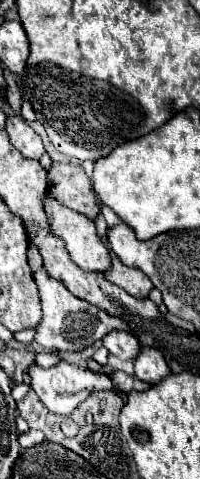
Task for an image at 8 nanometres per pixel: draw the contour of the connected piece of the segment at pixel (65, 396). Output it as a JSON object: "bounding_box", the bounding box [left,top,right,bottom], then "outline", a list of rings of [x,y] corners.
{"bounding_box":[27,361,123,415],"outline":[[[59,361],[55,367],[51,369],[41,369],[39,365],[31,363],[27,367],[27,373],[31,377],[31,389],[37,393],[37,397],[41,399],[41,403],[51,411],[51,413],[57,413],[57,415],[69,415],[79,403],[83,403],[93,391],[115,391],[119,395],[123,395],[123,391],[119,391],[113,381],[107,377],[107,375],[99,375],[91,369],[83,369],[79,365],[73,365],[73,363],[65,363],[65,361]]]}

